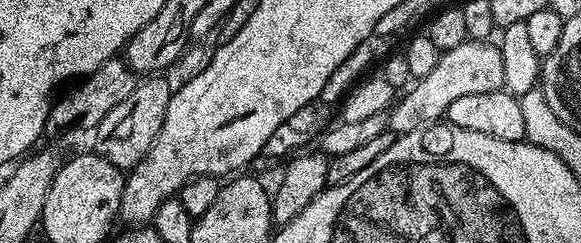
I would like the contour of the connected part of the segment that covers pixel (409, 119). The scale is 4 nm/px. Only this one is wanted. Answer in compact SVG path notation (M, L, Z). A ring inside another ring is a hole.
M467 41L456 45L456 49L443 51L436 61L436 69L428 73L428 77L417 80L405 92L406 95L397 100L389 111L389 130L395 136L407 135L420 131L423 127L431 127L445 116L448 105L460 97L472 93L492 93L503 90L504 61L500 61L497 46L490 41Z

